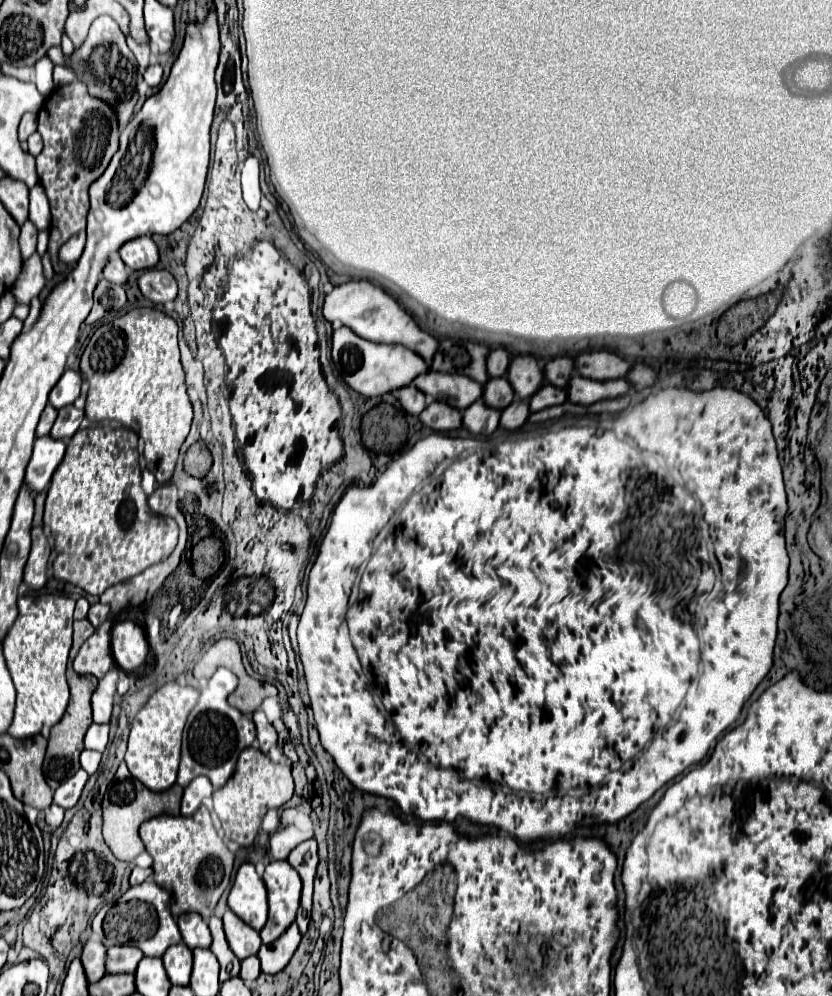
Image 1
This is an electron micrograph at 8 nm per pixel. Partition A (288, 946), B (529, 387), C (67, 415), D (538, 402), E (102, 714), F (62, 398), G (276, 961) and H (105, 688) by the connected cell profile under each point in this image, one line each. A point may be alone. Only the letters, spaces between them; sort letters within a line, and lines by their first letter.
A G
B
C
D
E H
F

